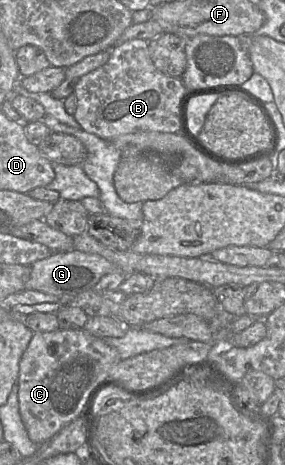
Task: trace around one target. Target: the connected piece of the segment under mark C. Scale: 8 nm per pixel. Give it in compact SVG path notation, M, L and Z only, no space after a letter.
M84 329L34 333L19 363L19 411L30 440L41 445L81 416L90 392L121 361L118 351Z

